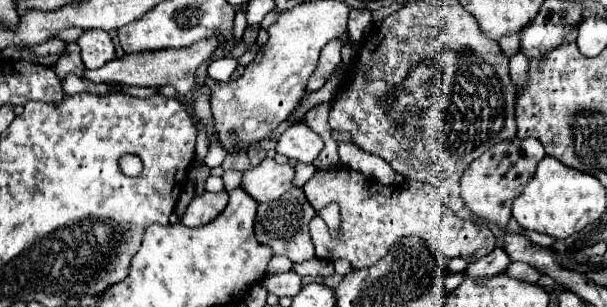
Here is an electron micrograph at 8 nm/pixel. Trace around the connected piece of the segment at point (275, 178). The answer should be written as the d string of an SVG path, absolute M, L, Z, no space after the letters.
M265 158L259 166L243 172L241 186L257 202L273 202L293 188L295 168L291 164L277 164Z

